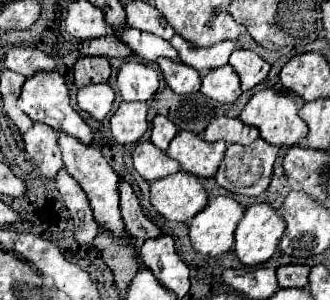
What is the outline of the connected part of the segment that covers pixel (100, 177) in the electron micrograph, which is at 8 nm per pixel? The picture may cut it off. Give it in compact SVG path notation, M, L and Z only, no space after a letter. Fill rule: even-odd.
M59 133L59 147L63 151L63 161L65 161L67 173L71 177L75 177L75 181L81 185L81 189L89 197L89 203L93 209L93 219L97 221L97 225L103 227L105 231L109 231L115 239L123 239L125 243L137 247L137 241L127 235L121 213L119 213L119 177L115 175L115 171L109 167L109 163L101 155L101 149L93 147L93 145L83 145L81 141L75 141L75 137L69 137L65 133Z

